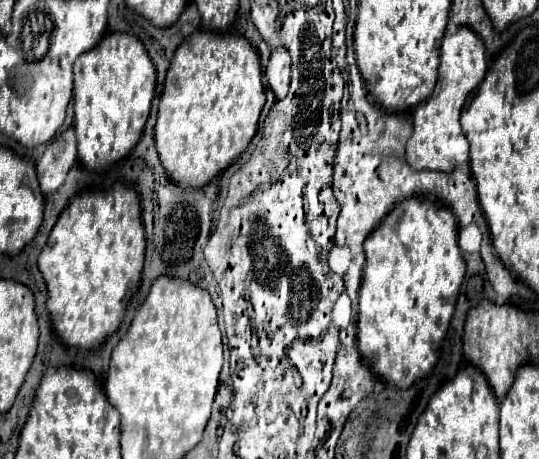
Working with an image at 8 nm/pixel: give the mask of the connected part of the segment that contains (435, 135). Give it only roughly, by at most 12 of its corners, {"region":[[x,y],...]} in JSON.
{"region":[[460,26],[440,46],[438,82],[412,110],[406,162],[452,172],[468,162],[460,108],[488,68]]}

